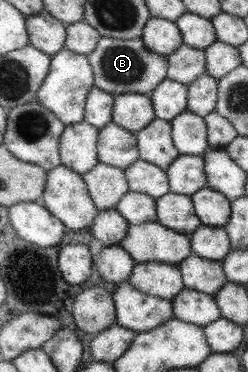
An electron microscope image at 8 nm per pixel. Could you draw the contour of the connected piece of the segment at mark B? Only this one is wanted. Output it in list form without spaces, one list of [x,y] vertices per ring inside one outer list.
[[[102,37],[95,52],[88,56],[95,71],[95,85],[114,95],[138,93],[150,95],[167,79],[169,74],[168,57],[153,53],[142,38],[126,40]]]

